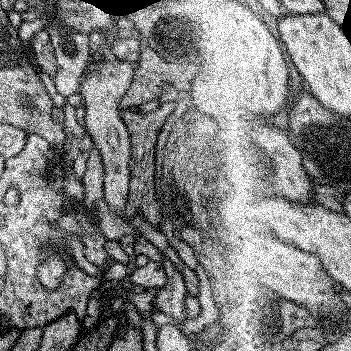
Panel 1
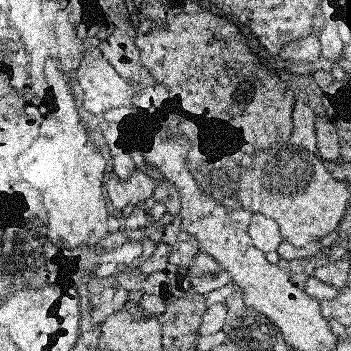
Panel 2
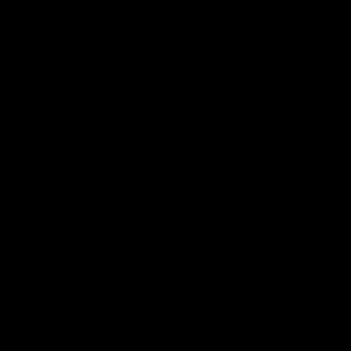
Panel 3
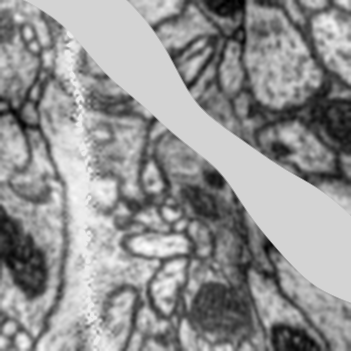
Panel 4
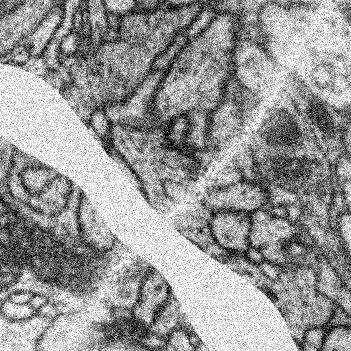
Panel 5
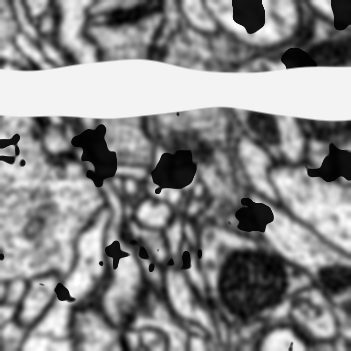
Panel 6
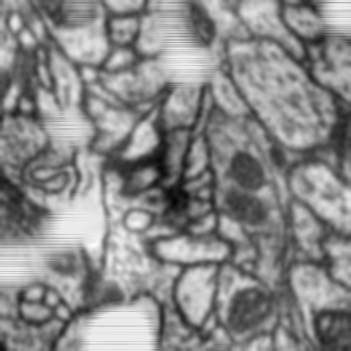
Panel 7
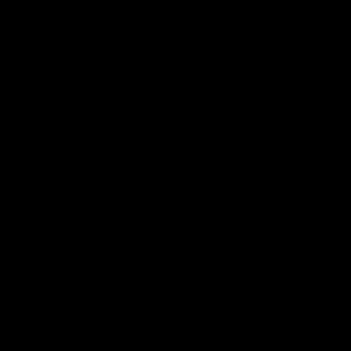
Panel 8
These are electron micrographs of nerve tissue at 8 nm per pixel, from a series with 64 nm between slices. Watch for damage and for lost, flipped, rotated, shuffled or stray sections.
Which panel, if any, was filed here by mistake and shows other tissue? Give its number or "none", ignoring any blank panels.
2

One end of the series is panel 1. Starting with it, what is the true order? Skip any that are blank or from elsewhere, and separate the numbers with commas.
1, 6, 4, 7, 5

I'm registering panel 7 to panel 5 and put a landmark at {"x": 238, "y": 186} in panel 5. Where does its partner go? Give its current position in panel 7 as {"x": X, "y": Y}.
{"x": 216, "y": 233}

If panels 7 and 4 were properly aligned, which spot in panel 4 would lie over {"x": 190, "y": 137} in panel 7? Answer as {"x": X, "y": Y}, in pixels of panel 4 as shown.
{"x": 150, "y": 147}

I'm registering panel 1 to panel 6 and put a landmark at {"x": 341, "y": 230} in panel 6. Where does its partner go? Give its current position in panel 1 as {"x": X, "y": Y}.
{"x": 347, "y": 264}

